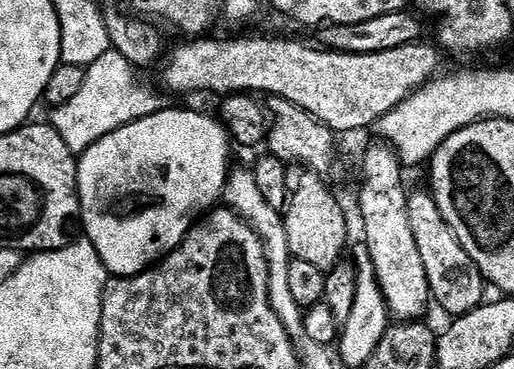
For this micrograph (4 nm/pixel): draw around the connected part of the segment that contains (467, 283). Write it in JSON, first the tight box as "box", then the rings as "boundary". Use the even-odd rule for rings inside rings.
{"box":[408,190,485,317],"boundary":[[[427,190],[412,191],[408,197],[410,227],[414,229],[414,241],[418,244],[418,253],[422,257],[422,265],[426,265],[426,277],[430,281],[430,289],[435,306],[440,306],[448,317],[459,317],[470,313],[475,307],[485,302],[484,274],[470,261],[470,253],[462,249],[458,237],[454,237],[454,229],[446,225],[442,213],[438,209],[436,199]]]}

